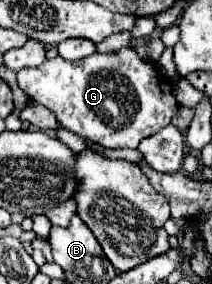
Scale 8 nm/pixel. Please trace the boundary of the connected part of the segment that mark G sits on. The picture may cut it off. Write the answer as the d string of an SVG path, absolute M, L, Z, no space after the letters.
M130 48L114 54L94 52L76 62L58 56L42 62L42 66L18 70L16 78L20 90L36 104L52 110L62 128L112 150L136 148L140 140L168 126L178 110L172 82Z

